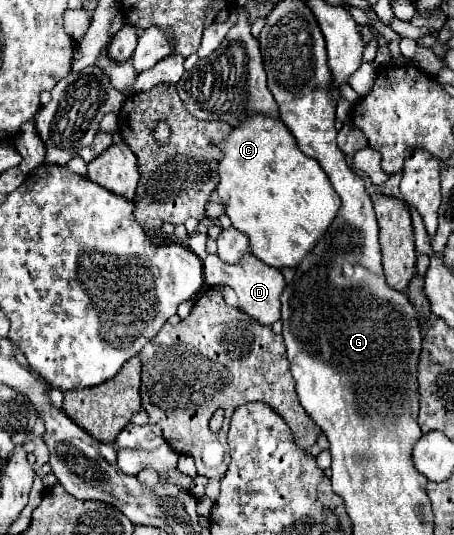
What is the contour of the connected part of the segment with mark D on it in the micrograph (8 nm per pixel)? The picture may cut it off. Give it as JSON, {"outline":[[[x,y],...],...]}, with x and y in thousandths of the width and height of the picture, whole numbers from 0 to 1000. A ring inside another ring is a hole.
{"outline":[[[542,475],[533,486],[524,486],[524,493],[498,493],[489,490],[480,479],[454,479],[445,486],[449,497],[449,523],[458,527],[489,527],[502,531],[520,550],[524,550],[524,572],[555,591],[559,598],[568,598],[581,609],[599,609],[608,598],[617,598],[617,546],[626,542],[630,527],[617,505],[604,505],[595,497],[586,497],[581,490],[573,490],[564,479]]]}

